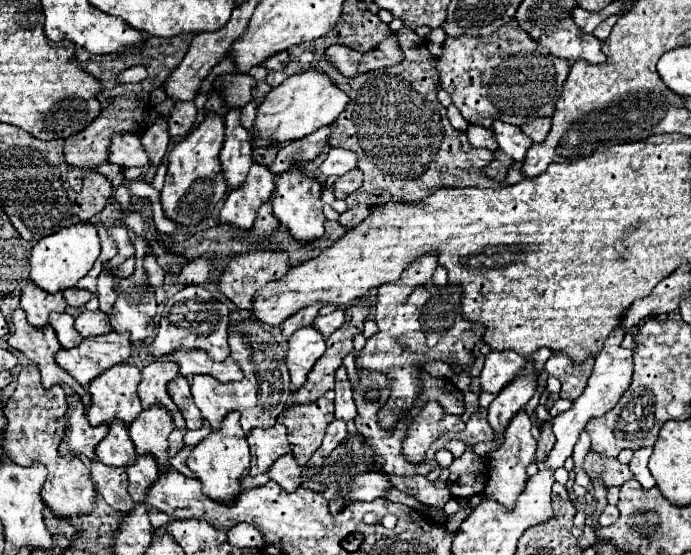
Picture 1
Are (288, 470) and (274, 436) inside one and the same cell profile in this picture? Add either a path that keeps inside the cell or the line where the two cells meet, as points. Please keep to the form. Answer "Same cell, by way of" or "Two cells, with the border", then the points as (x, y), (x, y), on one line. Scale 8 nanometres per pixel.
Two cells, with the border (267, 474), (267, 471), (271, 468), (271, 465), (274, 465), (275, 461), (279, 459), (279, 457), (292, 453)

